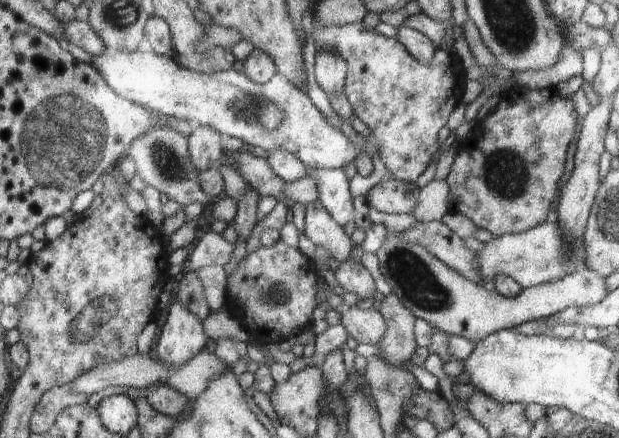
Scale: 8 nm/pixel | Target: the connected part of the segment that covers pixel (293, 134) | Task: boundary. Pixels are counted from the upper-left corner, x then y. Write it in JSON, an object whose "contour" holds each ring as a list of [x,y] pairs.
{"contour":[[[107,49],[105,53],[93,56],[92,62],[117,93],[135,103],[187,120],[194,126],[209,125],[222,137],[237,137],[244,145],[261,147],[266,151],[283,148],[306,167],[343,169],[354,164],[362,153],[340,129],[329,124],[306,91],[301,91],[283,74],[276,73],[267,83],[258,84],[232,67],[205,73],[182,66],[172,56],[162,56],[155,51]]]}

